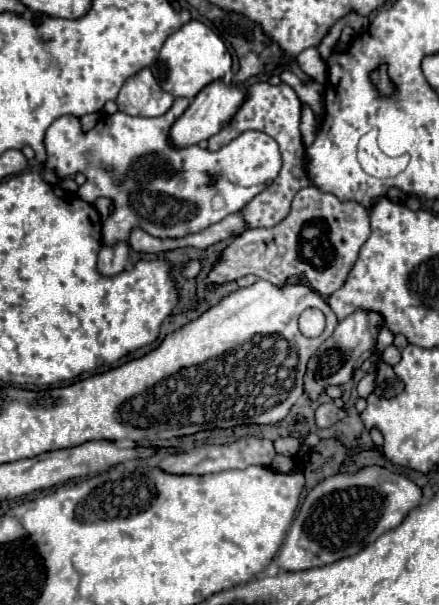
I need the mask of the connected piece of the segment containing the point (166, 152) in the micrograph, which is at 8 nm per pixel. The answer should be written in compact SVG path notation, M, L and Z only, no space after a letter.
M178 97L174 99L168 113L160 117L132 117L122 111L108 115L106 121L98 121L90 131L82 129L78 117L64 115L58 117L46 131L44 145L46 145L46 163L44 171L54 171L58 183L70 175L82 173L86 177L84 187L78 189L78 197L86 203L94 203L98 197L108 197L114 203L114 215L106 219L102 225L102 241L104 245L112 245L112 241L128 241L134 229L142 229L154 237L184 237L190 233L198 233L226 215L238 213L254 195L264 191L280 171L280 151L272 137L260 131L246 131L238 135L234 141L224 145L218 151L174 151L172 143L168 141L170 125L184 113L190 105L188 99Z

